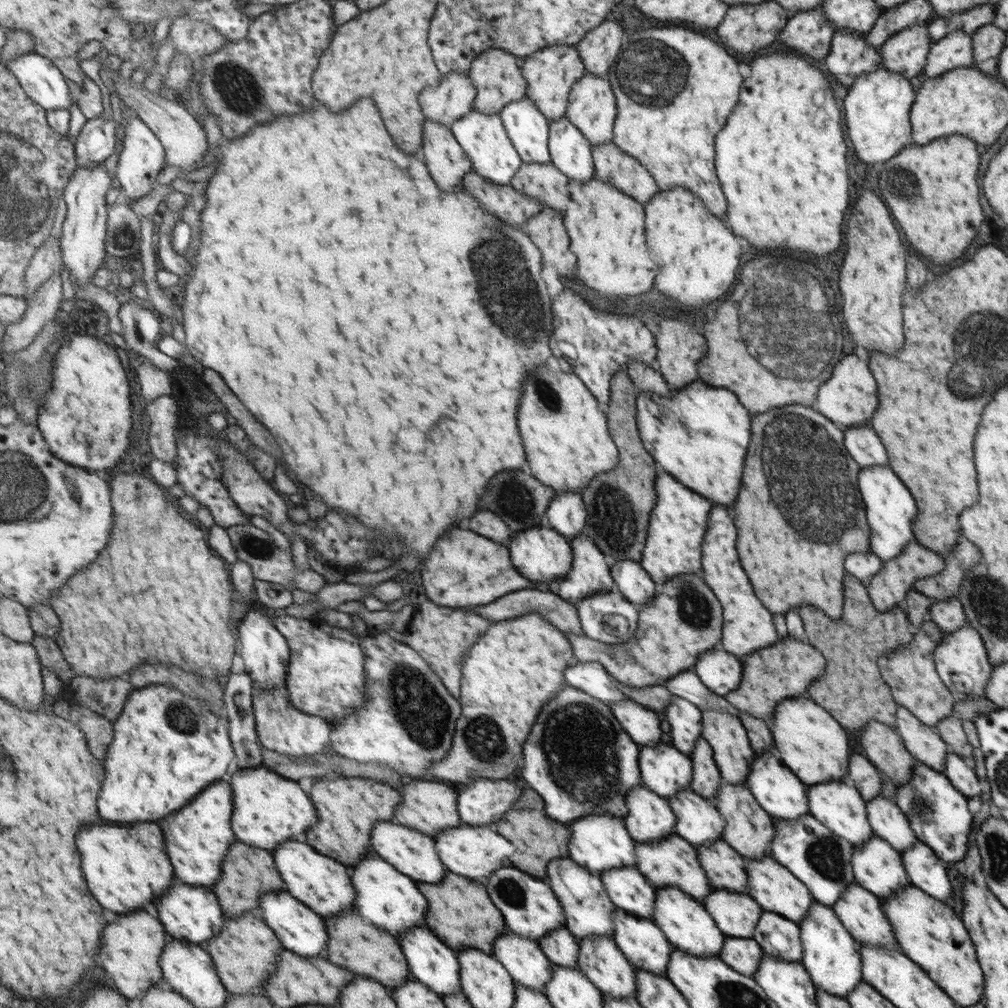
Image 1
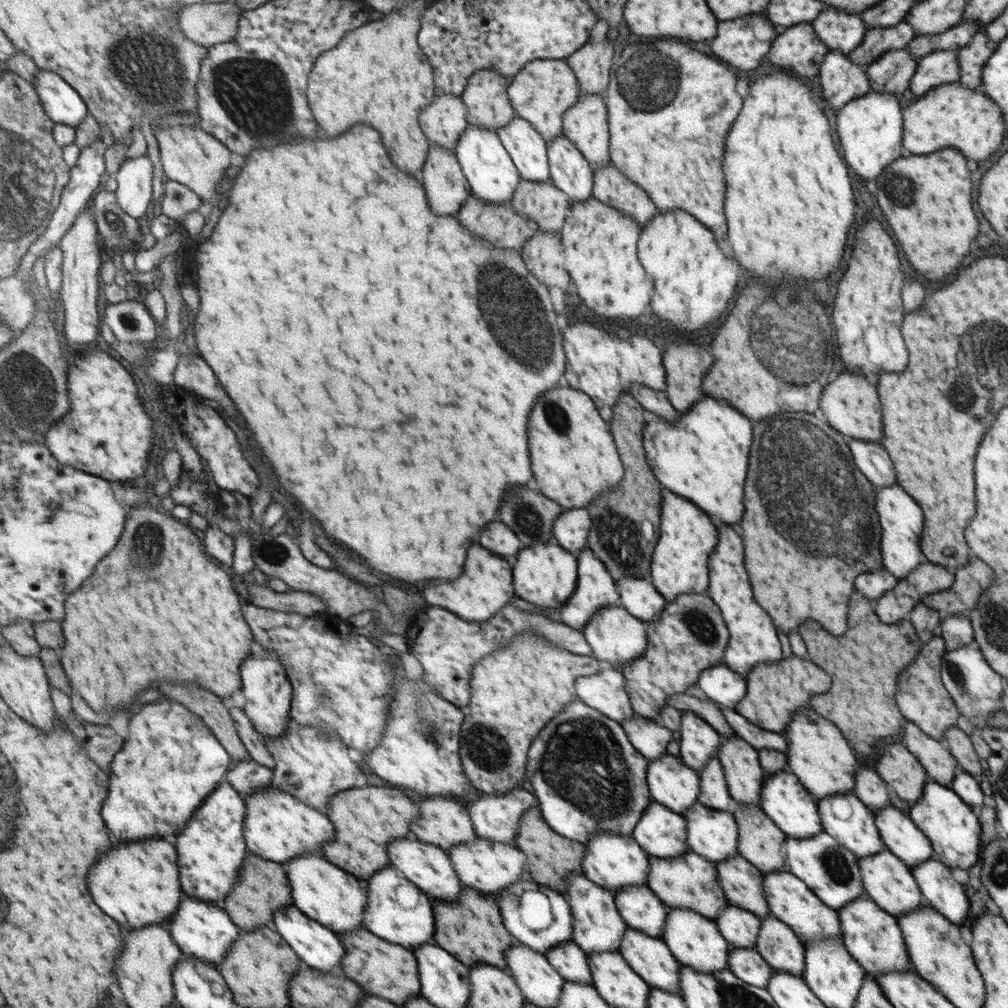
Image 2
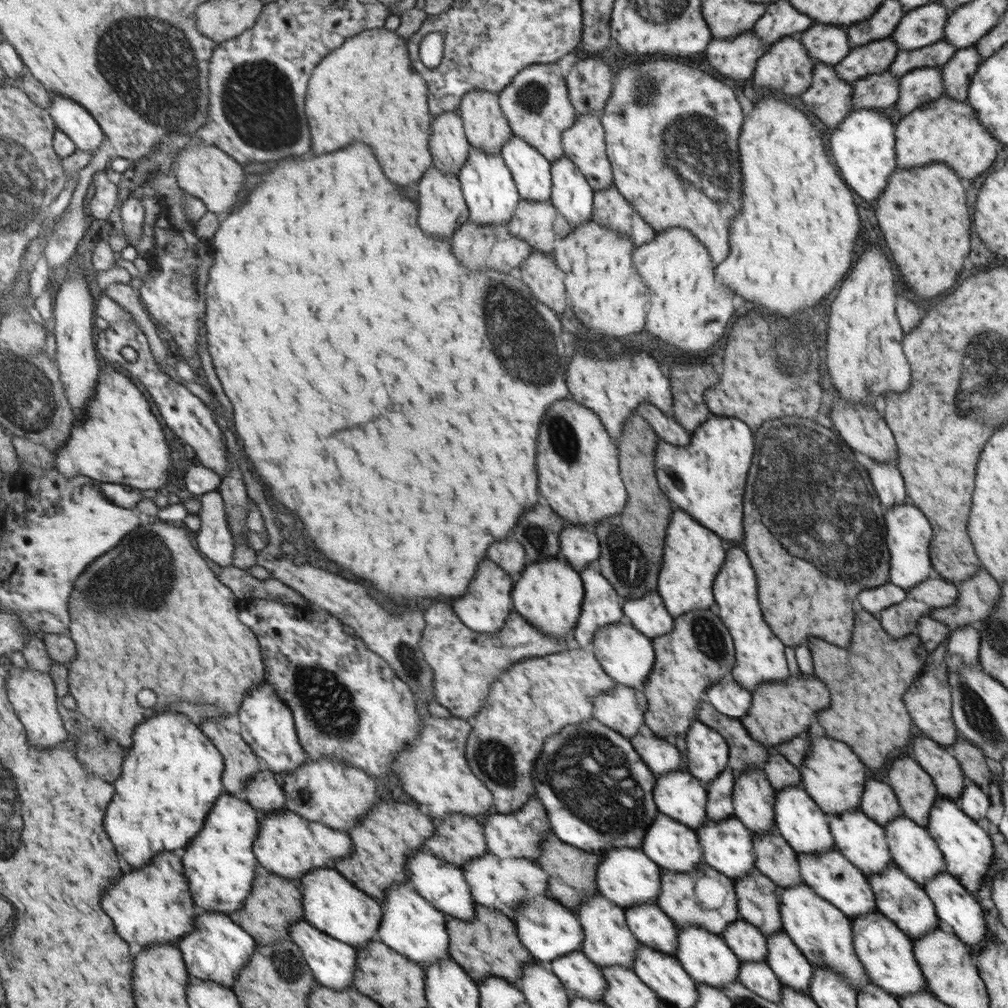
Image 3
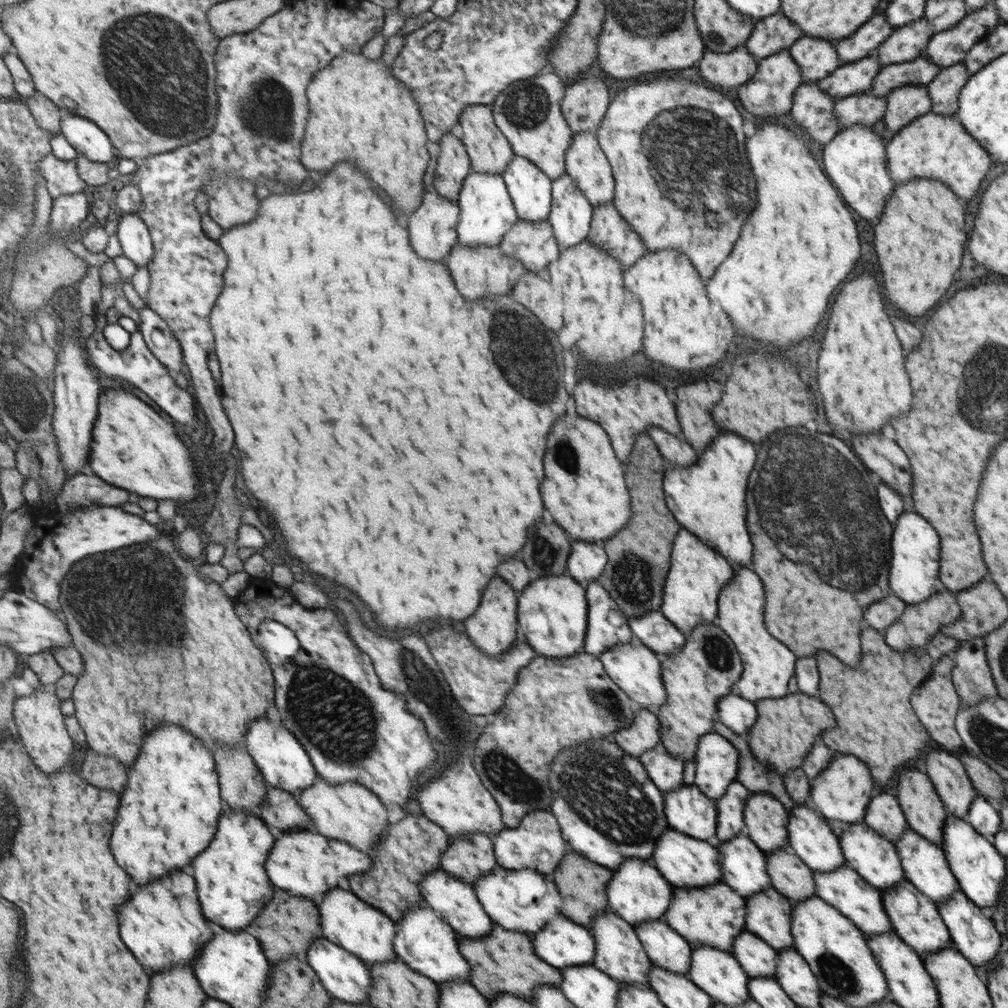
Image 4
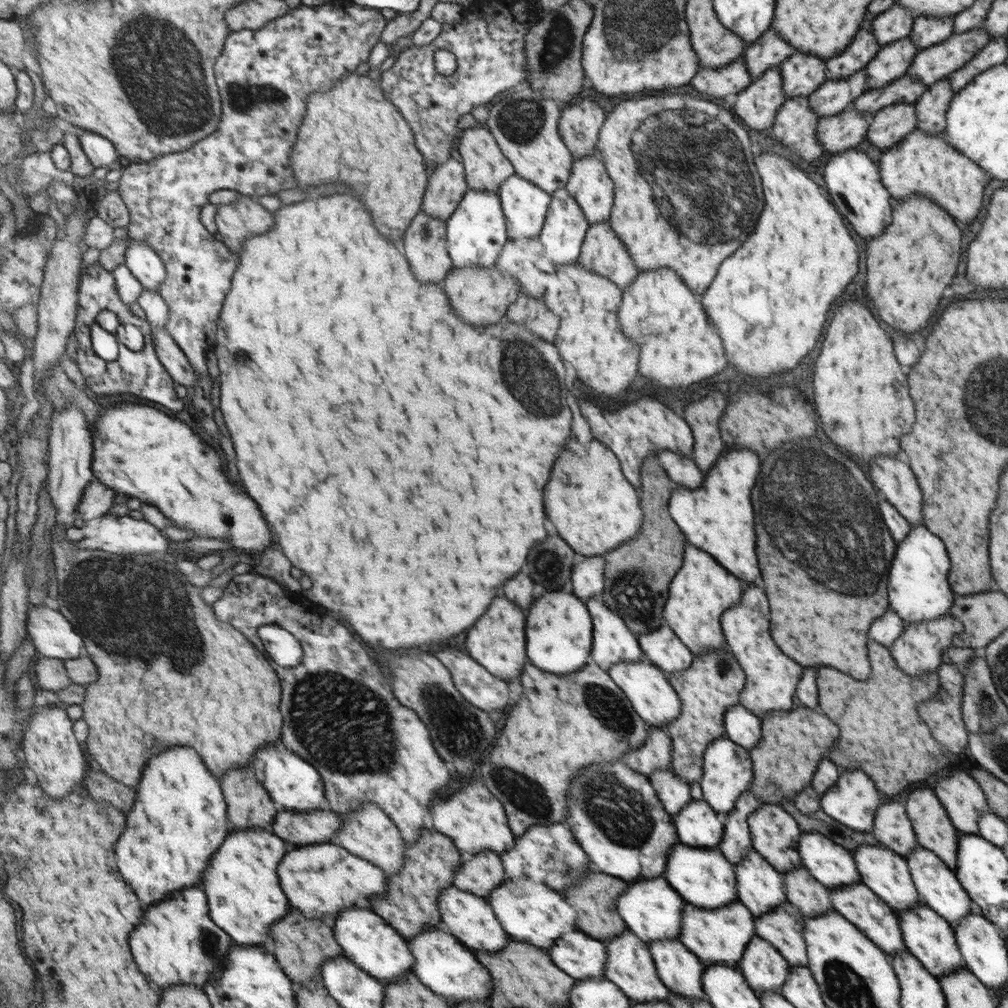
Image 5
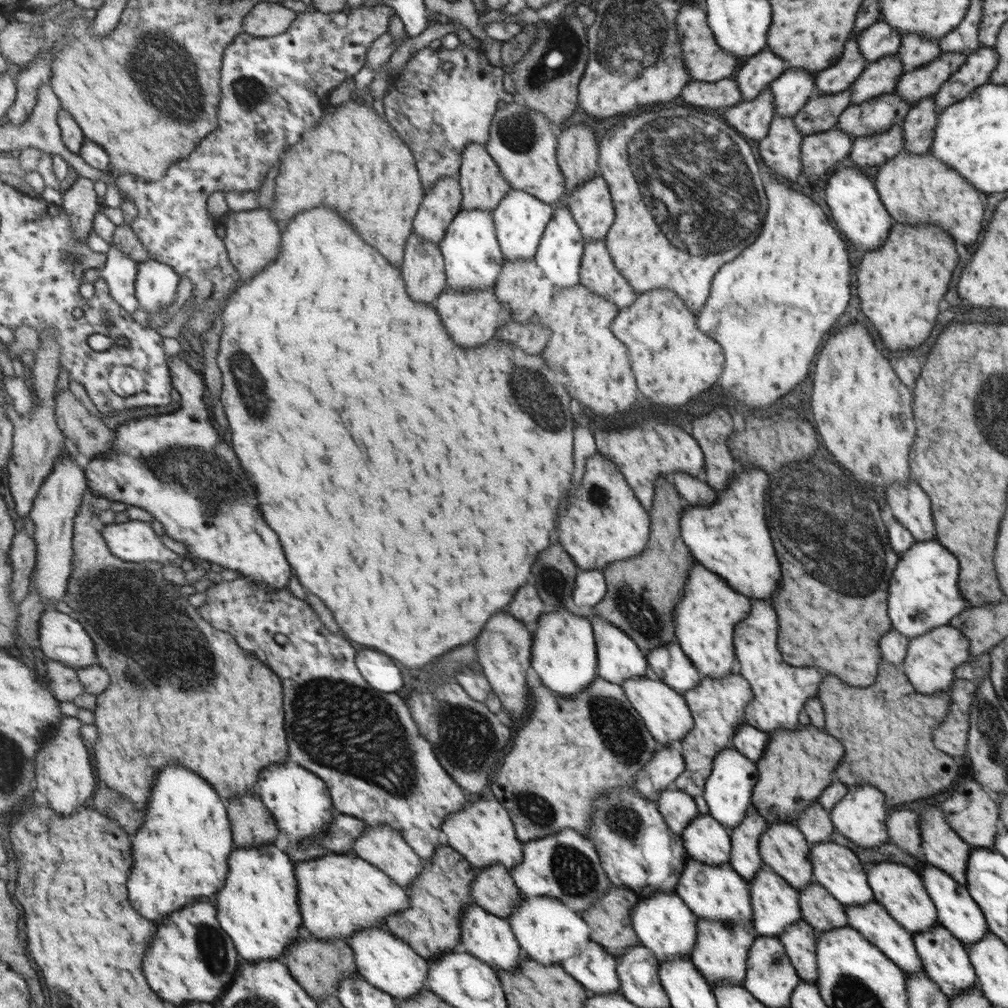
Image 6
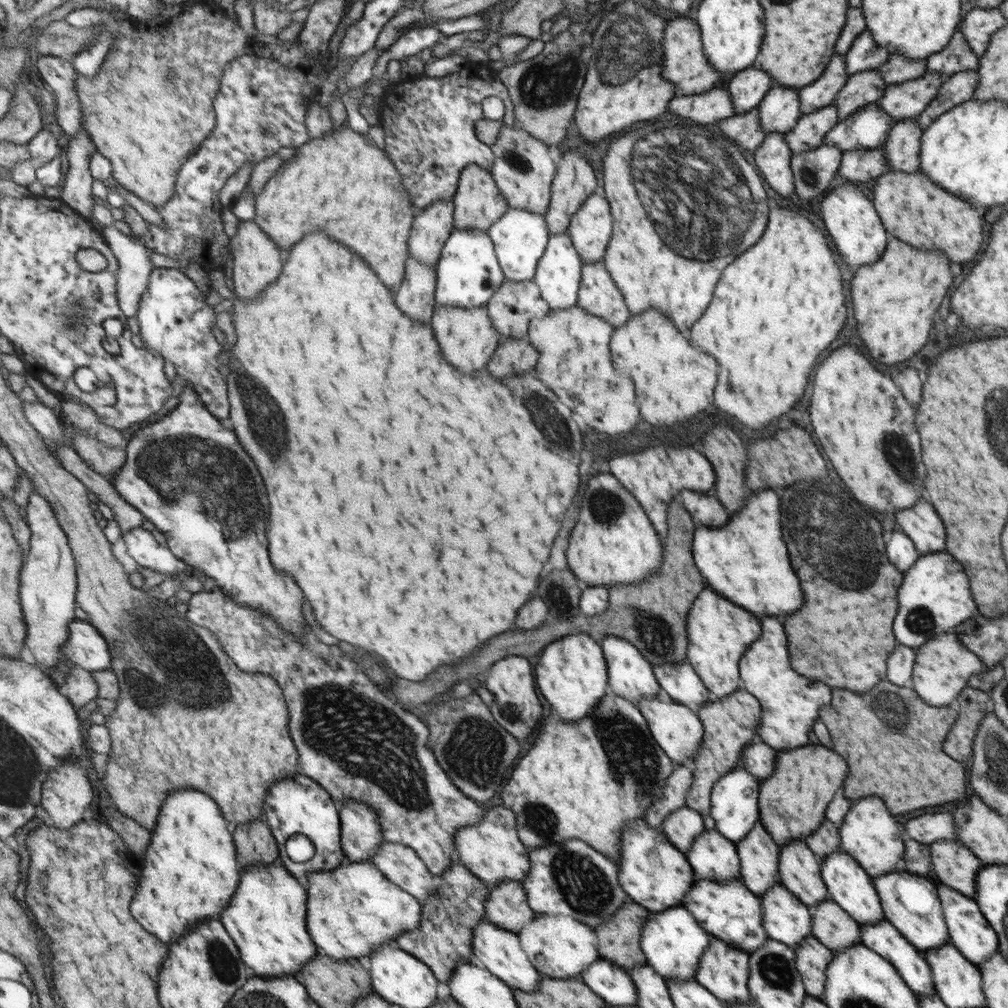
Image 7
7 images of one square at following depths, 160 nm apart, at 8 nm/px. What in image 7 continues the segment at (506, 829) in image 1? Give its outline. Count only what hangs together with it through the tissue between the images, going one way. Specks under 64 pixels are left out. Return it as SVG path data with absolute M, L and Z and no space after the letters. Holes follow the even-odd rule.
M630 900L625 908L621 908L621 912L617 912L617 916L595 928L599 958L611 961L625 970L645 964L640 949L640 932L648 916L648 909Z

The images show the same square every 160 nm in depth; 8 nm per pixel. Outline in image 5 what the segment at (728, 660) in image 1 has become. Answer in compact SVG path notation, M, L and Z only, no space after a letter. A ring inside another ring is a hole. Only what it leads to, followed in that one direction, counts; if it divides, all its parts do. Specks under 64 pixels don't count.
M740 703L727 708L723 723L725 736L743 748L755 747L760 739L760 718Z

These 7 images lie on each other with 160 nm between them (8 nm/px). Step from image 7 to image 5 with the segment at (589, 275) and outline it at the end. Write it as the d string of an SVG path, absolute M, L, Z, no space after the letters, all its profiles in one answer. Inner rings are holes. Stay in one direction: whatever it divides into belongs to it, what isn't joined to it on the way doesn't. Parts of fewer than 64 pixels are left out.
M608 222L592 224L580 248L579 262L614 282L622 290L636 277L633 259Z

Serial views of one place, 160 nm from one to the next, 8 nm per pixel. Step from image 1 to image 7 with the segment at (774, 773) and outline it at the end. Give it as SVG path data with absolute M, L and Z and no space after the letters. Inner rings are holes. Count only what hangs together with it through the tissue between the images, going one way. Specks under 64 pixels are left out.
M843 850L833 851L819 860L819 863L828 897L836 902L857 924L879 923L884 918L874 878L869 876L852 856Z

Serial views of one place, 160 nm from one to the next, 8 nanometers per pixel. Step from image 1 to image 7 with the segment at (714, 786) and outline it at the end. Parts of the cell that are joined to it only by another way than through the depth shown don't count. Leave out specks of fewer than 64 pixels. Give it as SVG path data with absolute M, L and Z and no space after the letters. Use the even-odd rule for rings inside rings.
M760 822L735 845L740 859L739 879L759 898L779 882L779 846Z

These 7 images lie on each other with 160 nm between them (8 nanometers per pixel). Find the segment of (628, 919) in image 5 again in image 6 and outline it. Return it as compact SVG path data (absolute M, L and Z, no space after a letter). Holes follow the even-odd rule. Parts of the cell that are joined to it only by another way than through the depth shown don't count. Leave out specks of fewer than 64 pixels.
M658 892L655 895L640 897L637 902L637 912L633 912L633 926L637 928L636 936L641 936L641 946L648 948L656 960L687 959L696 939L697 916L676 895L675 892Z

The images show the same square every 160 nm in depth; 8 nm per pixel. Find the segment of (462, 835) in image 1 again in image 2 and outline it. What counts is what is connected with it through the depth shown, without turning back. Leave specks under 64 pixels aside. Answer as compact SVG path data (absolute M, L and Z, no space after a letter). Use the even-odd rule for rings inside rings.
M479 837L476 841L459 843L456 847L451 847L448 855L452 857L463 885L477 889L480 893L493 898L499 891L512 886L518 880L523 878L530 880L528 871L525 871L528 870L527 858L513 845L494 843Z

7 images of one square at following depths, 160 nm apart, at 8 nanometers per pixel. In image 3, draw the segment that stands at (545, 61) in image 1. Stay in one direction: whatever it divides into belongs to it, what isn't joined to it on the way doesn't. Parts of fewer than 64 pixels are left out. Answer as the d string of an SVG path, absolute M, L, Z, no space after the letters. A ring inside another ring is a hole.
M537 64L524 68L497 96L508 119L512 134L528 141L553 164L563 155L563 132L572 126L576 111L568 98L567 81L555 64Z

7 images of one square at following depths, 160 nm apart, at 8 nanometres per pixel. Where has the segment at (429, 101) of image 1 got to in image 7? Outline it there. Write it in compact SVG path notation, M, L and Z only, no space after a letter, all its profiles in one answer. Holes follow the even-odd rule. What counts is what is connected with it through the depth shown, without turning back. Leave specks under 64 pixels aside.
M453 198L440 200L440 202L433 203L432 206L424 208L423 211L417 212L409 239L410 254L425 264L430 264L432 267L437 266L445 243L448 242L448 238L456 228L455 211L456 204Z

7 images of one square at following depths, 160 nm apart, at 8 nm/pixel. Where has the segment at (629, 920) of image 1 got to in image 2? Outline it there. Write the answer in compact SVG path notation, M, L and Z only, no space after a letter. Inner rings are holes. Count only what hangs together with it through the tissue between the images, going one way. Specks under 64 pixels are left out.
M627 926L617 951L652 988L659 988L661 992L677 994L682 991L679 983L681 964L662 939L647 936L645 933Z

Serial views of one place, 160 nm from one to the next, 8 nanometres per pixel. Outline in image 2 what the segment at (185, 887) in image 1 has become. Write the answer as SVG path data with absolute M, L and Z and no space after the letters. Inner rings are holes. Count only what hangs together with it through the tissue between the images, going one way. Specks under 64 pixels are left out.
M184 896L180 910L173 916L173 920L166 925L172 933L172 937L185 956L199 957L209 961L214 966L224 962L225 955L228 955L232 946L240 939L240 926L232 919L227 909L216 902L203 902L197 898Z

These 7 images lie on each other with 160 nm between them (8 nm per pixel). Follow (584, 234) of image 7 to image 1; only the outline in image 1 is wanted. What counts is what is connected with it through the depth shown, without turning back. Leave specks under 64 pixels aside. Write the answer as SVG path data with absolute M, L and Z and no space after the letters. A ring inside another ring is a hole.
M584 71L580 80L573 84L568 96L568 108L564 115L572 121L574 125L588 139L589 144L597 145L609 143L612 140L612 128L616 115L616 102L611 94L611 87L607 77L593 76Z

